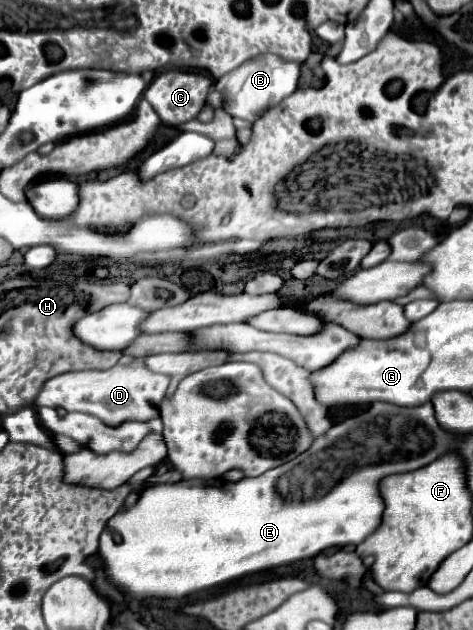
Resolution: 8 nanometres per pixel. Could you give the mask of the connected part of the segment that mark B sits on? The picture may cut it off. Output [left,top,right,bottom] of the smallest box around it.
[215,53,299,123]

